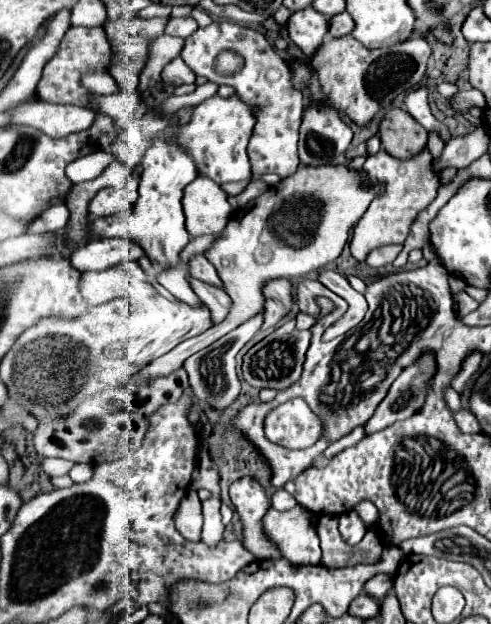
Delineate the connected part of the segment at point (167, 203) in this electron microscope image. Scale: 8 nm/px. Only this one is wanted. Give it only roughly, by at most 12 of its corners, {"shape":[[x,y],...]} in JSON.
{"shape":[[176,116],[146,148],[140,198],[96,218],[94,236],[134,238],[164,268],[190,240],[182,190],[198,176]]}

